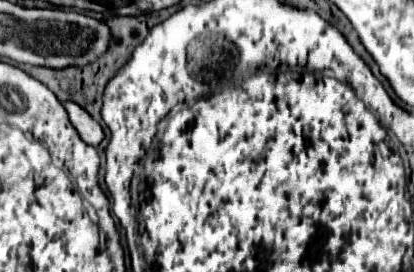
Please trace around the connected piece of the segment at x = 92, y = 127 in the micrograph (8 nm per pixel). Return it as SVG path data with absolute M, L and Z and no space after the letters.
M61 102L73 128L79 132L81 140L91 144L91 146L97 146L101 140L103 140L103 128L99 126L99 122L95 122L81 106L77 106L75 102Z

